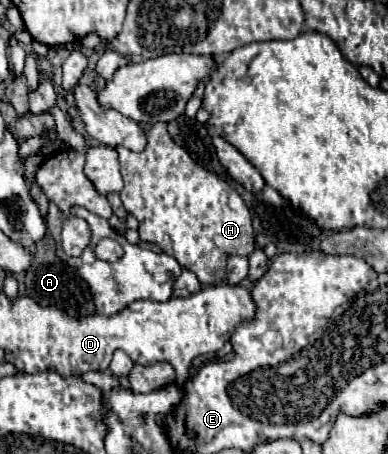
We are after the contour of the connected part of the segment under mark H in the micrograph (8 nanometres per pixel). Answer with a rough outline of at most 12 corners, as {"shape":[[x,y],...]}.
{"shape":[[159,123],[121,201],[203,285],[253,251],[249,207]]}

